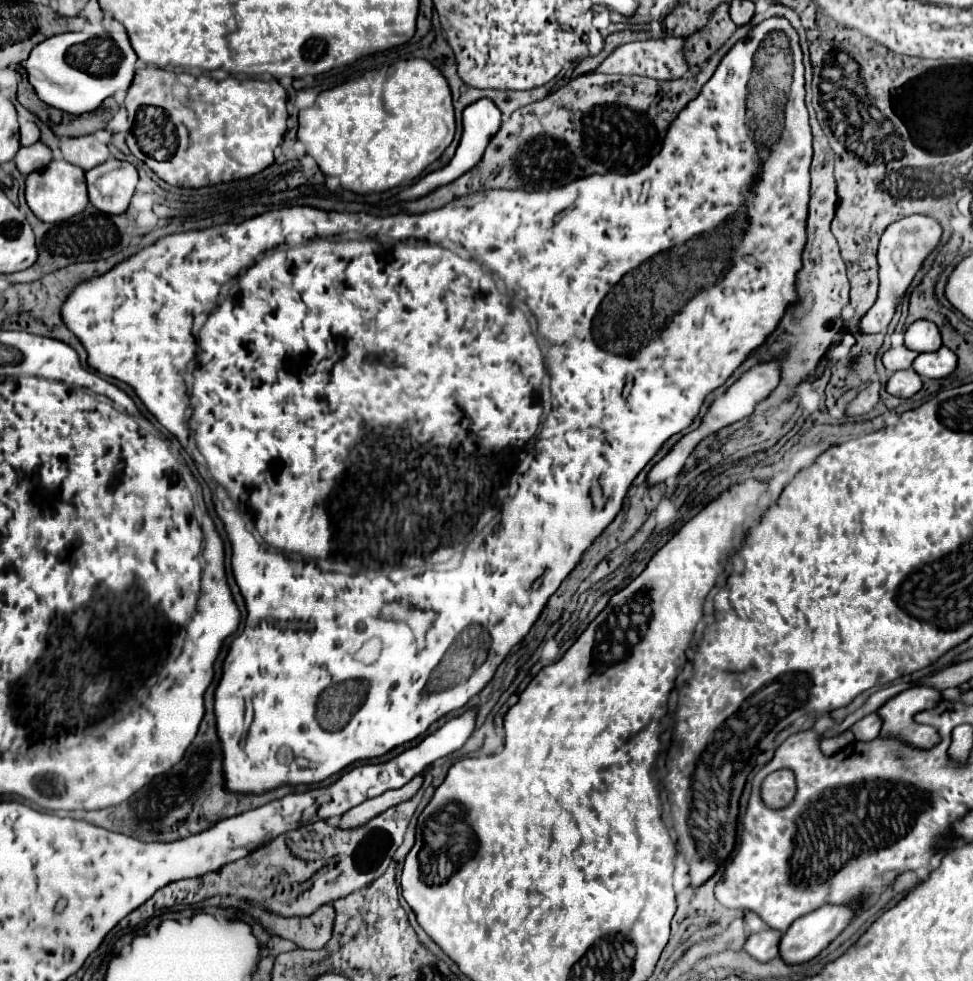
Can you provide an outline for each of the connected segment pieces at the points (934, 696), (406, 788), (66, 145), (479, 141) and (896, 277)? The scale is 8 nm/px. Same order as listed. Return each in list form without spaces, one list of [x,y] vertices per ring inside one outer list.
[[[913,687],[889,699],[883,707],[877,709],[877,715],[883,721],[881,737],[905,741],[917,749],[935,747],[935,743],[941,741],[937,729],[915,725],[913,715],[917,711],[935,707],[939,699],[941,695],[931,687]]]
[[[417,775],[415,779],[411,779],[411,781],[409,781],[407,785],[403,785],[401,789],[391,789],[391,791],[387,791],[387,793],[375,797],[375,799],[369,799],[367,803],[361,803],[361,805],[353,807],[353,809],[347,811],[345,815],[341,815],[337,827],[349,831],[349,829],[357,829],[357,827],[365,825],[369,819],[377,817],[379,813],[387,811],[389,807],[393,807],[393,805],[397,805],[397,803],[401,803],[401,801],[411,799],[411,797],[419,791],[421,783],[423,783],[423,777]]]
[[[85,135],[85,137],[75,137],[75,139],[63,137],[61,153],[67,163],[73,163],[73,165],[81,167],[83,171],[93,169],[111,157],[107,145],[97,141],[95,135]]]
[[[477,99],[475,103],[471,103],[469,107],[465,107],[463,111],[463,137],[461,137],[461,143],[457,147],[457,153],[455,157],[449,161],[449,165],[445,165],[443,169],[437,169],[433,173],[427,173],[423,179],[419,179],[413,187],[401,191],[395,199],[391,201],[411,201],[411,199],[417,199],[417,197],[423,197],[427,195],[429,191],[437,189],[437,187],[443,187],[447,183],[451,183],[453,179],[457,179],[461,173],[469,171],[475,163],[479,163],[479,159],[483,157],[483,151],[487,147],[487,143],[491,141],[491,137],[499,131],[499,125],[501,125],[501,111],[499,107],[491,101],[491,99]]]
[[[909,215],[909,217],[903,217],[903,219],[891,223],[891,225],[885,229],[885,233],[883,233],[883,237],[881,237],[881,245],[879,245],[879,255],[877,255],[877,257],[879,257],[879,290],[877,299],[879,299],[879,295],[903,295],[903,293],[907,291],[907,287],[909,287],[909,283],[913,281],[915,273],[919,271],[921,263],[925,261],[925,257],[927,257],[927,255],[935,249],[935,245],[939,243],[941,233],[943,233],[943,229],[941,229],[939,221],[933,219],[933,217],[929,217],[929,215]]]

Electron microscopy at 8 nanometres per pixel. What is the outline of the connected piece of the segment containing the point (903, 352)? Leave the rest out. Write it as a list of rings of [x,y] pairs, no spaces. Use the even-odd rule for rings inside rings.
[[[891,347],[883,353],[883,365],[889,373],[895,373],[899,369],[909,369],[911,363],[915,361],[917,353],[907,349],[907,347]]]

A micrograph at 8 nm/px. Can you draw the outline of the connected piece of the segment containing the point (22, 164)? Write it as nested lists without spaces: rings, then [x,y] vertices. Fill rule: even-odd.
[[[37,141],[29,147],[21,147],[13,161],[15,161],[17,169],[21,171],[21,175],[29,175],[31,171],[39,171],[41,167],[47,167],[47,163],[51,159],[53,159],[51,149],[45,143]]]

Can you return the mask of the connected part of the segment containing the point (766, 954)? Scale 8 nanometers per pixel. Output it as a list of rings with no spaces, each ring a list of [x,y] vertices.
[[[765,929],[765,931],[753,933],[745,943],[745,951],[751,957],[755,957],[757,961],[767,963],[779,955],[781,937],[783,937],[783,933],[775,931],[775,929]]]

